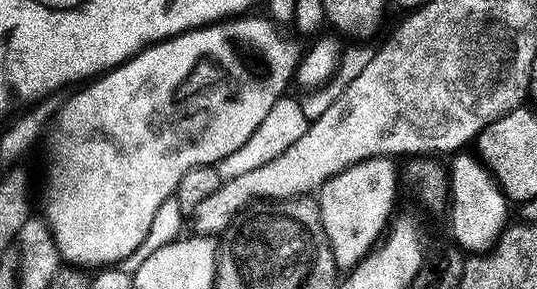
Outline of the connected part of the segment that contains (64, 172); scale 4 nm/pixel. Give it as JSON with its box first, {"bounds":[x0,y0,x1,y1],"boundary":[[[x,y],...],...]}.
{"bounds":[43,16,303,268],"boundary":[[[238,16],[224,22],[213,22],[209,26],[201,26],[198,30],[188,30],[175,35],[174,38],[165,38],[162,42],[155,42],[113,70],[106,70],[104,74],[93,78],[88,84],[74,89],[72,91],[74,94],[62,106],[56,107],[51,125],[43,138],[45,154],[49,157],[49,163],[45,166],[45,214],[43,213],[43,218],[49,223],[49,231],[53,234],[58,254],[68,265],[90,268],[89,266],[107,266],[115,262],[117,264],[127,259],[147,238],[159,206],[165,200],[174,197],[183,176],[191,168],[216,165],[231,152],[241,148],[254,134],[255,129],[263,122],[275,103],[284,97],[288,91],[286,88],[289,82],[292,83],[300,65],[303,48],[293,39],[286,39],[277,31],[280,30],[278,23],[268,17],[249,17],[253,16]]]}

